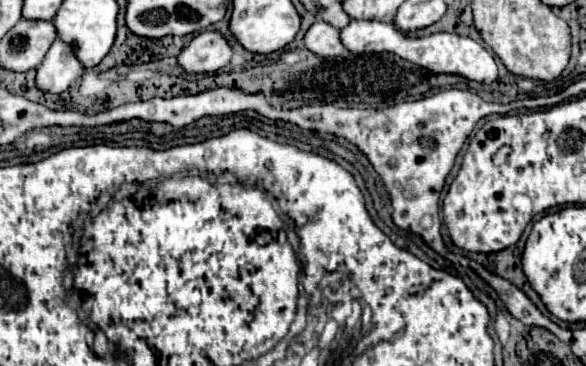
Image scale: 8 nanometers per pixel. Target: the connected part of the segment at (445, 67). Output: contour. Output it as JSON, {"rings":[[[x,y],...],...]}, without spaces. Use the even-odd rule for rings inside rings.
{"rings":[[[351,21],[349,27],[341,29],[341,41],[353,53],[395,53],[419,67],[431,69],[433,73],[455,73],[471,81],[479,83],[493,83],[497,79],[497,63],[493,55],[473,41],[471,37],[461,37],[457,33],[431,33],[423,37],[409,37],[405,31],[397,29],[395,23],[383,21]]]}

